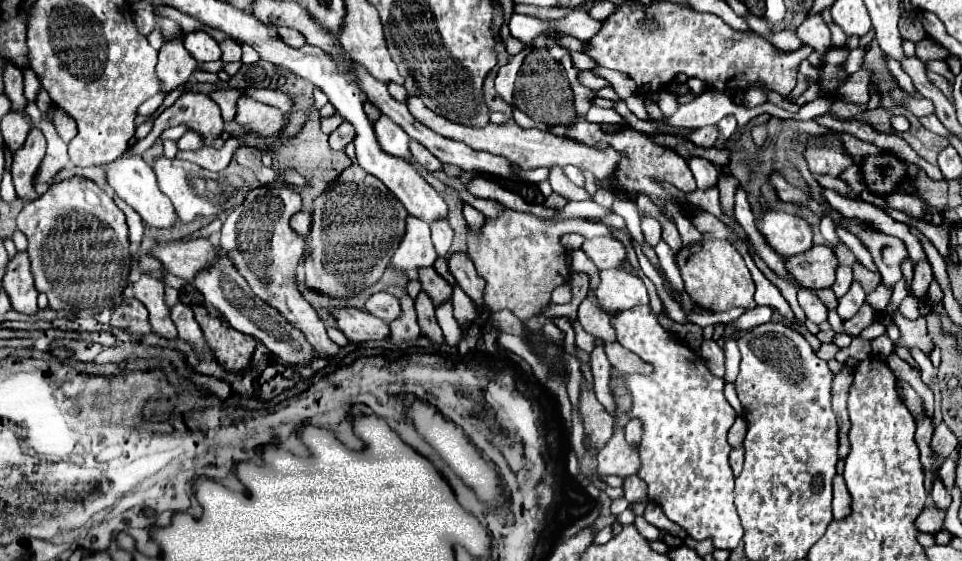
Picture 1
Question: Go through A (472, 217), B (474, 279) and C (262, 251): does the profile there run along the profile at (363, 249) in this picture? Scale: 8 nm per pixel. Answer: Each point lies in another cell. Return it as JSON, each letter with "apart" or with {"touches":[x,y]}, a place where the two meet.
{"A":"apart","B":"apart","C":{"touches":[305,249]}}

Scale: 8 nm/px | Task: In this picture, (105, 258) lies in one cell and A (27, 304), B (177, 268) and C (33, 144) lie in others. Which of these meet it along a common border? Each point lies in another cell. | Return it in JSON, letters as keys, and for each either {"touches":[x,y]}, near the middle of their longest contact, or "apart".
{"A":{"touches":[31,272]},"B":"apart","C":{"touches":[32,200]}}

